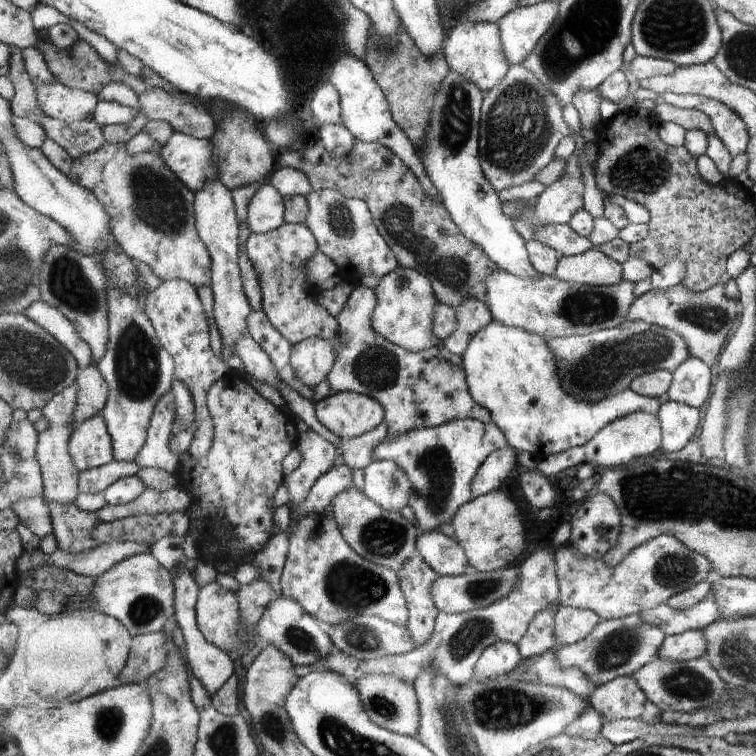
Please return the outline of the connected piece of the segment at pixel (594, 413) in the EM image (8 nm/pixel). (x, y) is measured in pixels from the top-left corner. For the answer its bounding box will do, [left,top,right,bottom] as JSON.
[462,319,662,460]

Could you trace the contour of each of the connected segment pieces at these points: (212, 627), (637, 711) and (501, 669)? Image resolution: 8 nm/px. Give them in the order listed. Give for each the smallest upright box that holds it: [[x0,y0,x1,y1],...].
[[196,582,260,659],[589,675,663,724],[476,640,524,680]]

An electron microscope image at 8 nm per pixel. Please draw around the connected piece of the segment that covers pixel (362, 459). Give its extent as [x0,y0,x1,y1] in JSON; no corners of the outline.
[339,421,389,471]

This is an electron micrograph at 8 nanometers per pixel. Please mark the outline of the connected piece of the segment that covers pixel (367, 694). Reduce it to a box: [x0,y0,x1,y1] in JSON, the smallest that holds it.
[354,674,421,739]

